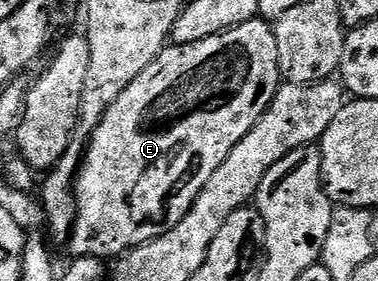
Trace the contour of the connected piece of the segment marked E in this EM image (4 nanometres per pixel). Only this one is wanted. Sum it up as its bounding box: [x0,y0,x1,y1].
[67,19,283,259]

